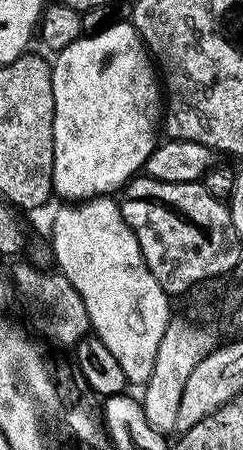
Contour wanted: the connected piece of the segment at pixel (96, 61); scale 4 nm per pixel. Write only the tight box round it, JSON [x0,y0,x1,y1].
[52,22,164,202]

